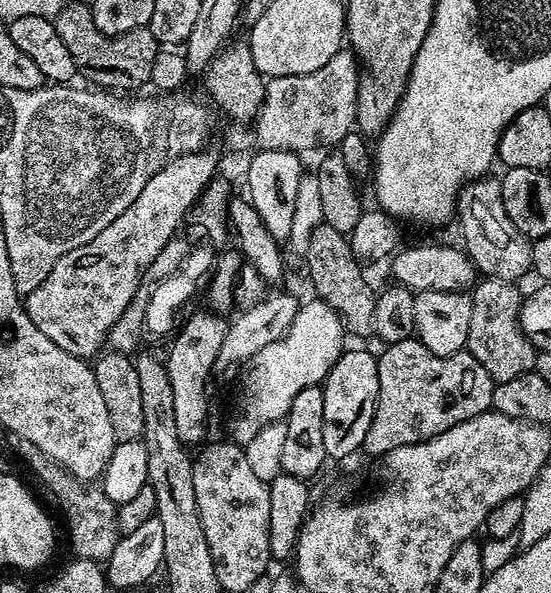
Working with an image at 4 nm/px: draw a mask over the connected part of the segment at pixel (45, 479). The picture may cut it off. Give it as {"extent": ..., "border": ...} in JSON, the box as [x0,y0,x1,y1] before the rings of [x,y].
{"extent":[17,438,119,563],"border":[[[23,438],[17,439],[17,457],[27,462],[34,469],[34,474],[50,489],[52,497],[58,501],[62,514],[66,517],[66,526],[70,529],[70,546],[79,558],[87,558],[89,562],[105,563],[112,556],[119,540],[118,506],[103,491],[101,485],[81,482],[72,476],[59,462],[52,460],[36,444]]]}

